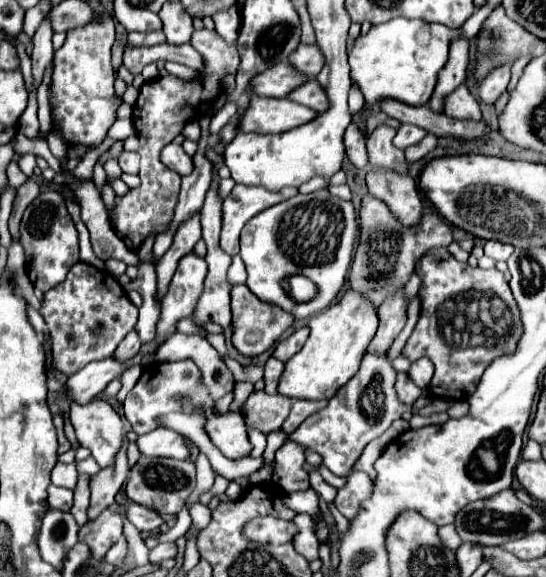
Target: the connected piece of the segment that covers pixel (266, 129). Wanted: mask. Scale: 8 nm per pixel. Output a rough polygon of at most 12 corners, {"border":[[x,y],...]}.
{"border":[[253,95],[237,131],[283,133],[317,113]]}

